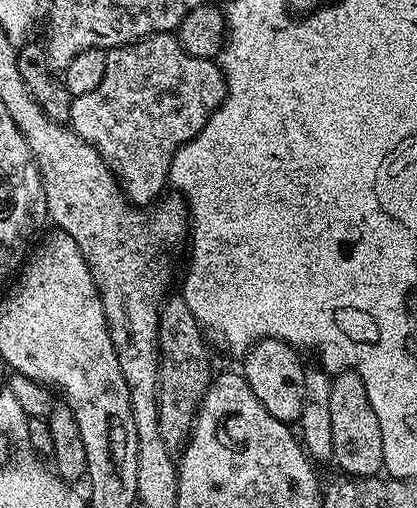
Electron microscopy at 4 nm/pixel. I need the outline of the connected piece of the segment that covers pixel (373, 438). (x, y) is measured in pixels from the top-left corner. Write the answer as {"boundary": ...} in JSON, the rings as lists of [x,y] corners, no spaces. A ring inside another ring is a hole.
{"boundary":[[[354,369],[340,371],[332,378],[329,410],[333,424],[331,457],[334,466],[339,466],[338,470],[345,475],[360,475],[366,479],[378,476],[384,470],[381,425],[377,421],[377,413],[373,413],[369,393],[365,393],[365,385]]]}

